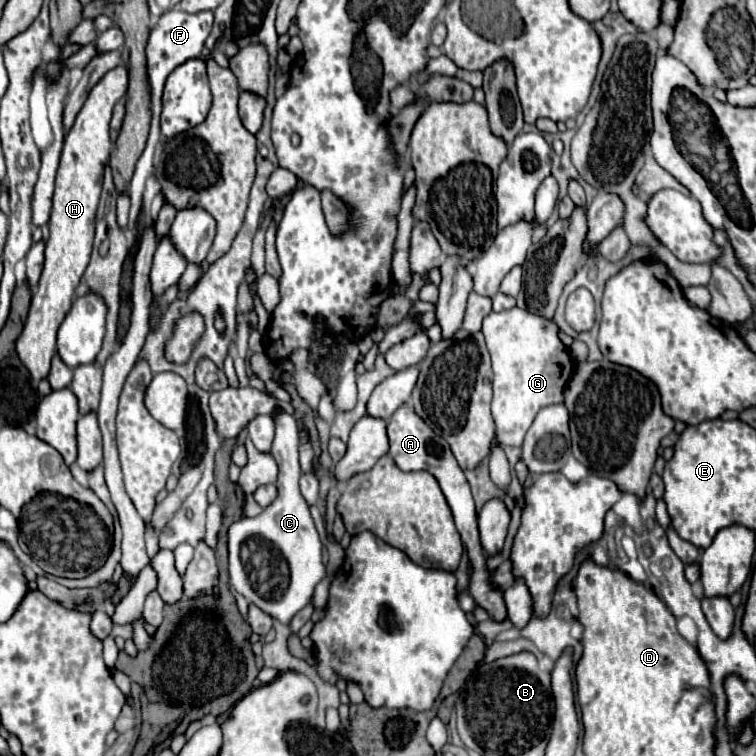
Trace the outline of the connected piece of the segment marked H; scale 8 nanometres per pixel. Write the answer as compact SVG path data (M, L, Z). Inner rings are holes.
M120 64L112 68L90 90L84 106L80 108L72 124L72 130L68 130L64 140L64 150L56 176L54 206L48 222L48 238L44 248L46 254L44 270L40 276L40 284L36 286L30 300L28 320L16 342L16 352L22 364L30 370L34 382L40 382L50 372L50 360L56 354L56 330L72 306L74 290L80 284L80 278L90 260L96 208L102 192L102 176L112 146L108 126L114 104L126 94L126 90L128 90L128 70L124 70L124 66Z

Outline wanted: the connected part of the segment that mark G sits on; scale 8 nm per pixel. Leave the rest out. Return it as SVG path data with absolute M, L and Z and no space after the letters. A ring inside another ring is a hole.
M528 310L490 312L484 318L482 334L486 336L494 368L492 416L496 422L496 440L502 446L522 446L538 410L564 400L562 392L574 372L574 362L558 338L558 326Z

